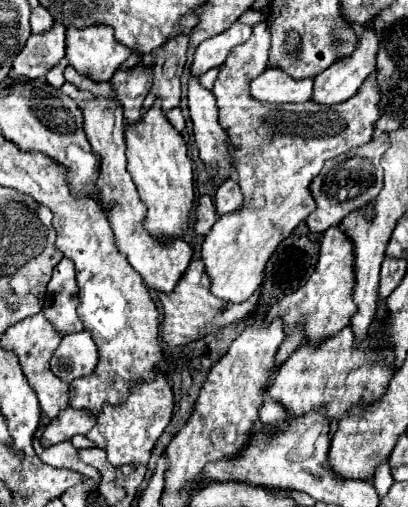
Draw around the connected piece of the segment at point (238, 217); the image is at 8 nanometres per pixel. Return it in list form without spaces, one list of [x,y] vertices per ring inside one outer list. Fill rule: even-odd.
[[[260,22],[254,26],[250,40],[228,54],[226,62],[220,66],[220,74],[212,88],[216,104],[220,108],[220,126],[228,134],[228,152],[238,174],[244,204],[236,212],[220,216],[218,222],[212,226],[202,244],[202,262],[206,264],[206,272],[212,280],[212,292],[218,298],[230,302],[244,302],[254,294],[254,290],[262,282],[264,266],[278,248],[278,244],[284,238],[288,238],[294,232],[294,228],[302,220],[306,220],[306,216],[310,216],[310,212],[316,208],[310,184],[320,174],[324,162],[372,140],[374,124],[376,120],[380,120],[382,88],[376,76],[368,76],[358,94],[340,104],[316,104],[314,100],[302,104],[260,104],[258,100],[252,100],[252,94],[248,94],[248,84],[256,76],[260,76],[264,68],[268,68],[268,50],[270,50],[268,24]]]

